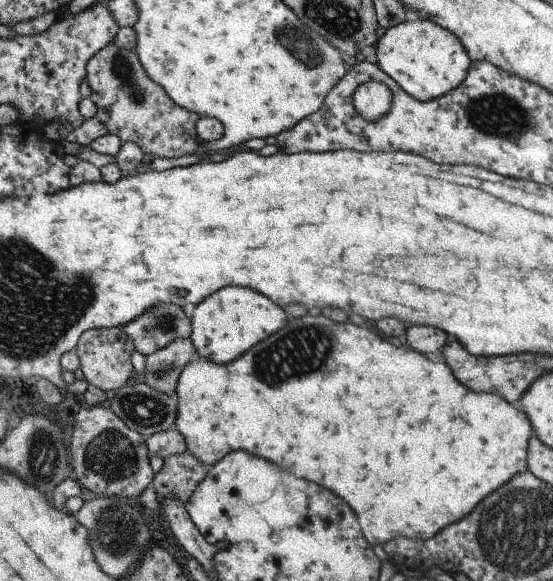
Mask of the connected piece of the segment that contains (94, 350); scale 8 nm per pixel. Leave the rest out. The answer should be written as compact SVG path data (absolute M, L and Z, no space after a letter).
M122 326L90 329L81 336L76 348L84 378L88 384L90 383L104 392L116 391L130 379L132 351L134 351L132 339L128 337Z

